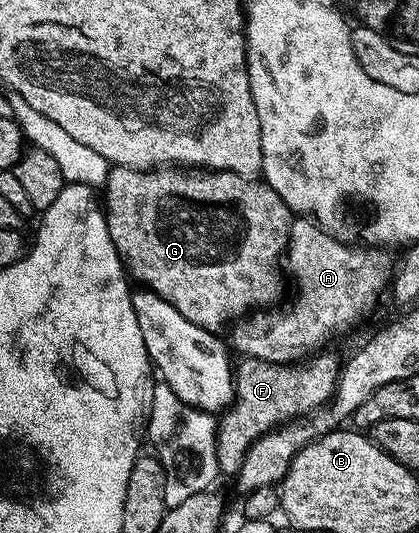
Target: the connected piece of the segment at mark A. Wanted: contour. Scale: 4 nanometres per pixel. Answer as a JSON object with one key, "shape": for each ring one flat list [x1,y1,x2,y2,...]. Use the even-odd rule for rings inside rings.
{"shape":[[294,217,283,262,295,282,297,296,286,314,259,310,240,317,230,327,230,347,250,359,289,366,314,353,331,336,355,325,374,306,381,290,388,287,395,262,384,247,351,247,324,231,311,217]]}

